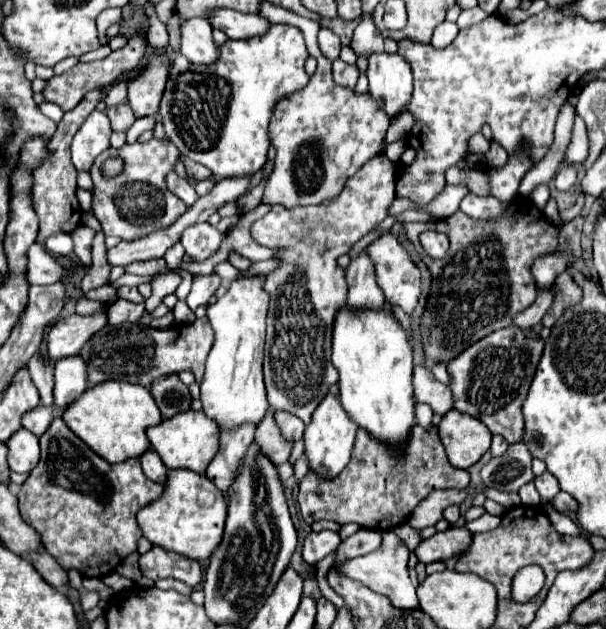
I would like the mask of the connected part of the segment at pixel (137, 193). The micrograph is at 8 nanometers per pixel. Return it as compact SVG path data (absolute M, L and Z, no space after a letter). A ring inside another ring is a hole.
M152 139L148 143L134 143L124 145L120 149L106 149L96 157L96 163L90 169L92 181L94 181L94 199L92 199L92 211L94 217L100 221L104 235L114 235L122 241L134 241L142 239L154 231L170 227L180 215L186 213L186 205L168 191L164 177L168 171L174 169L174 163L178 161L180 151L170 141L158 141ZM120 155L126 163L124 173L114 179L106 179L100 173L100 165L104 159Z

